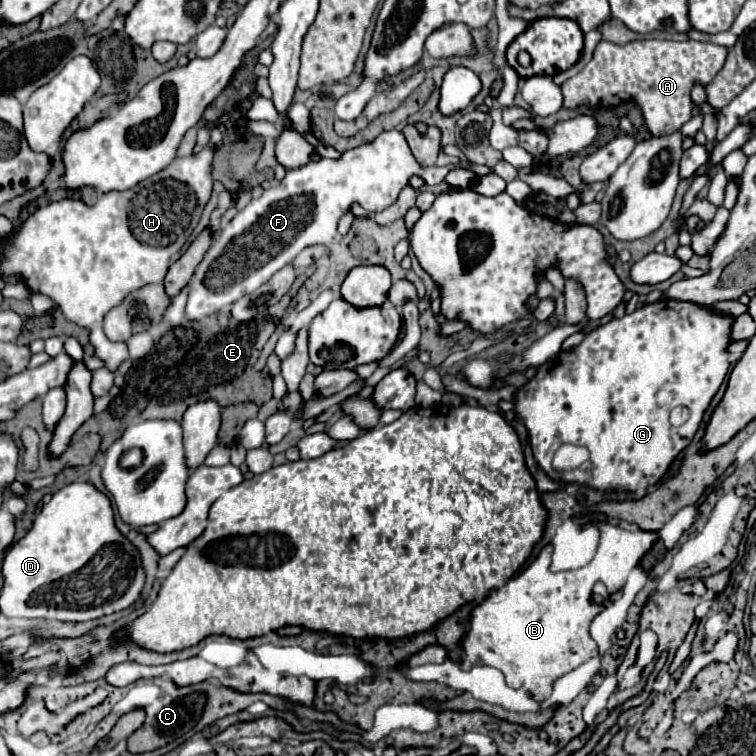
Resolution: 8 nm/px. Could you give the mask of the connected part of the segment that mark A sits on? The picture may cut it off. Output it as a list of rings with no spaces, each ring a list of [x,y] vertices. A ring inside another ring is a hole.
[[[602,40],[582,72],[562,84],[564,106],[568,110],[574,110],[582,104],[588,108],[614,108],[620,102],[632,100],[640,108],[652,136],[670,136],[692,118],[692,88],[696,84],[708,86],[712,82],[726,60],[726,52],[728,50],[722,46],[694,40],[632,40],[621,47]]]

